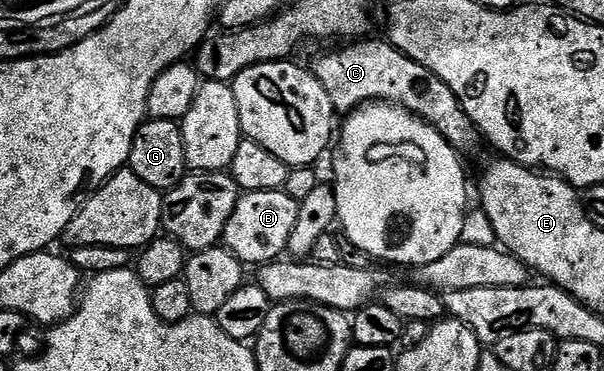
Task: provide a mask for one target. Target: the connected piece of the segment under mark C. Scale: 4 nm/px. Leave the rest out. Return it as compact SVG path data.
M371 38L336 46L339 47L336 51L321 56L313 64L314 73L321 85L325 85L325 93L329 93L329 101L333 101L336 112L350 113L356 107L372 101L395 103L422 117L460 153L466 152L466 147L473 146L475 142L480 142L481 136L475 128L475 122L464 113L459 106L459 98L453 89L449 89L449 85L445 85L445 81L398 51L390 41L378 43Z

